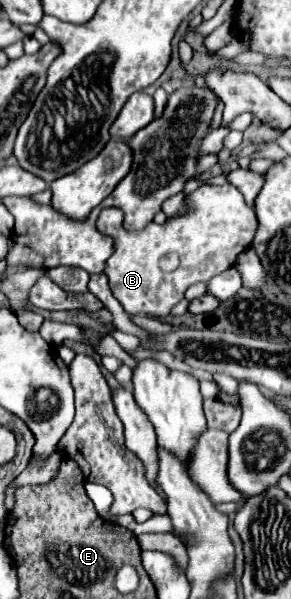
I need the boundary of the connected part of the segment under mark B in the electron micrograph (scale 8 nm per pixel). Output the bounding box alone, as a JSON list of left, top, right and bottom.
[104,185,258,317]

